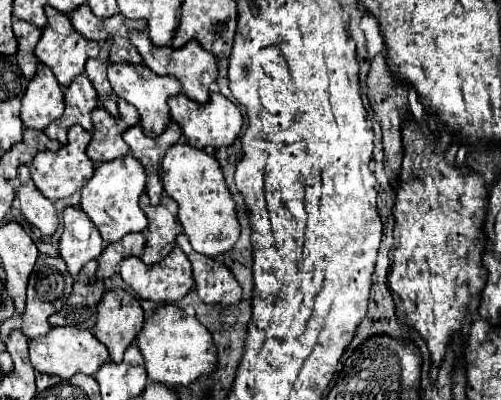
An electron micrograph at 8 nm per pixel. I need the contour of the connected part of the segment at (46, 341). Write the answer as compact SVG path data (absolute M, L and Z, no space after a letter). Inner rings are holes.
M71 326L65 328L51 328L47 336L39 336L29 340L29 354L31 364L41 374L57 374L63 380L69 380L77 372L95 374L103 364L109 362L109 352L105 344L101 344L89 330L77 330Z

